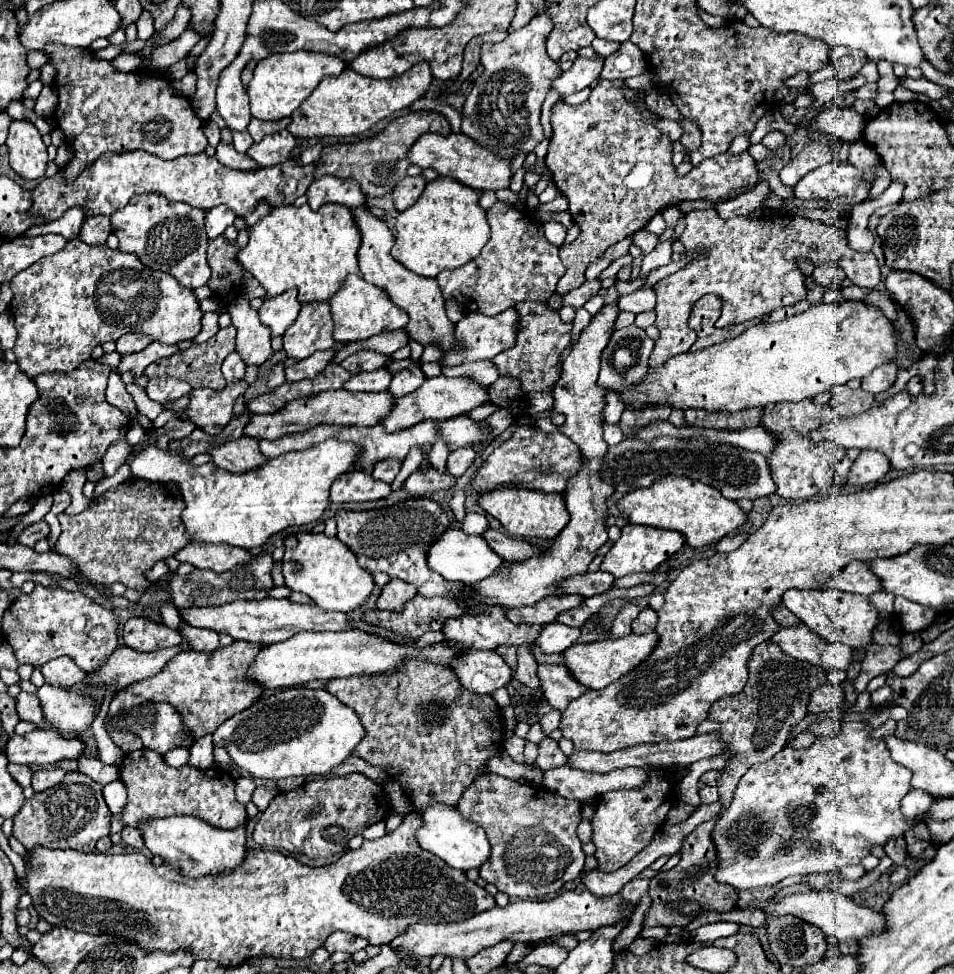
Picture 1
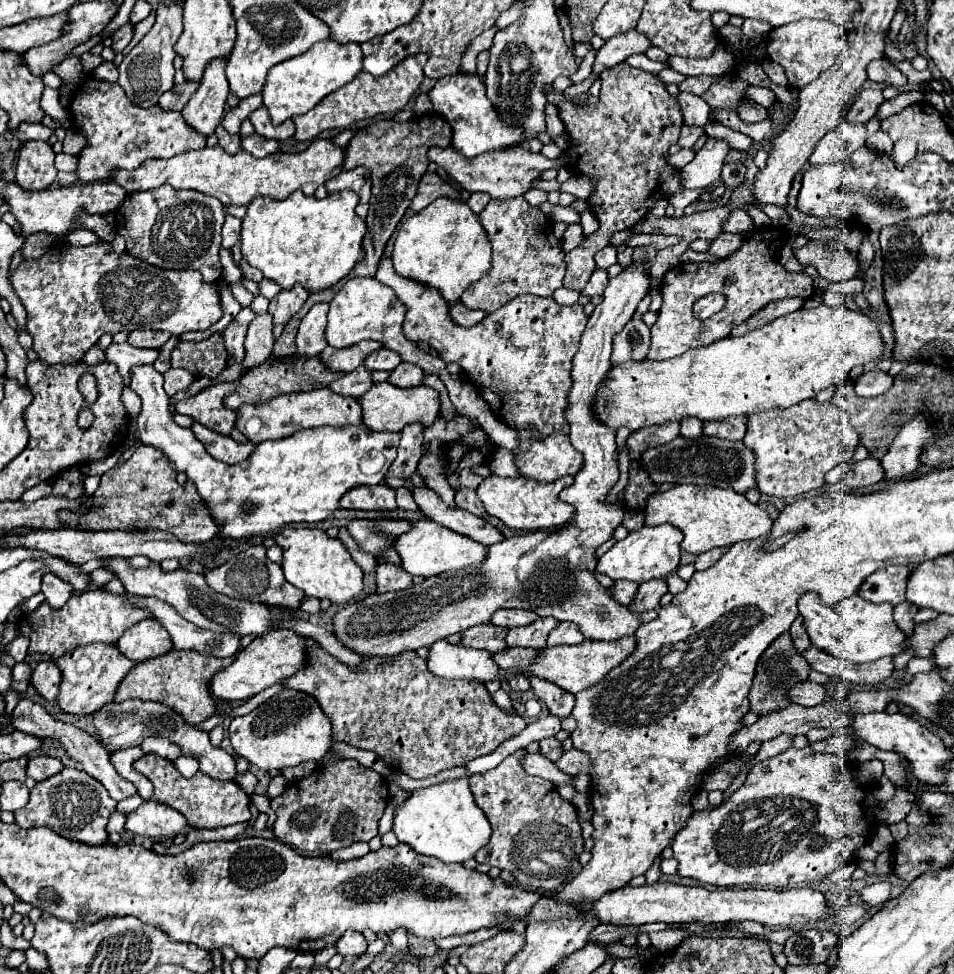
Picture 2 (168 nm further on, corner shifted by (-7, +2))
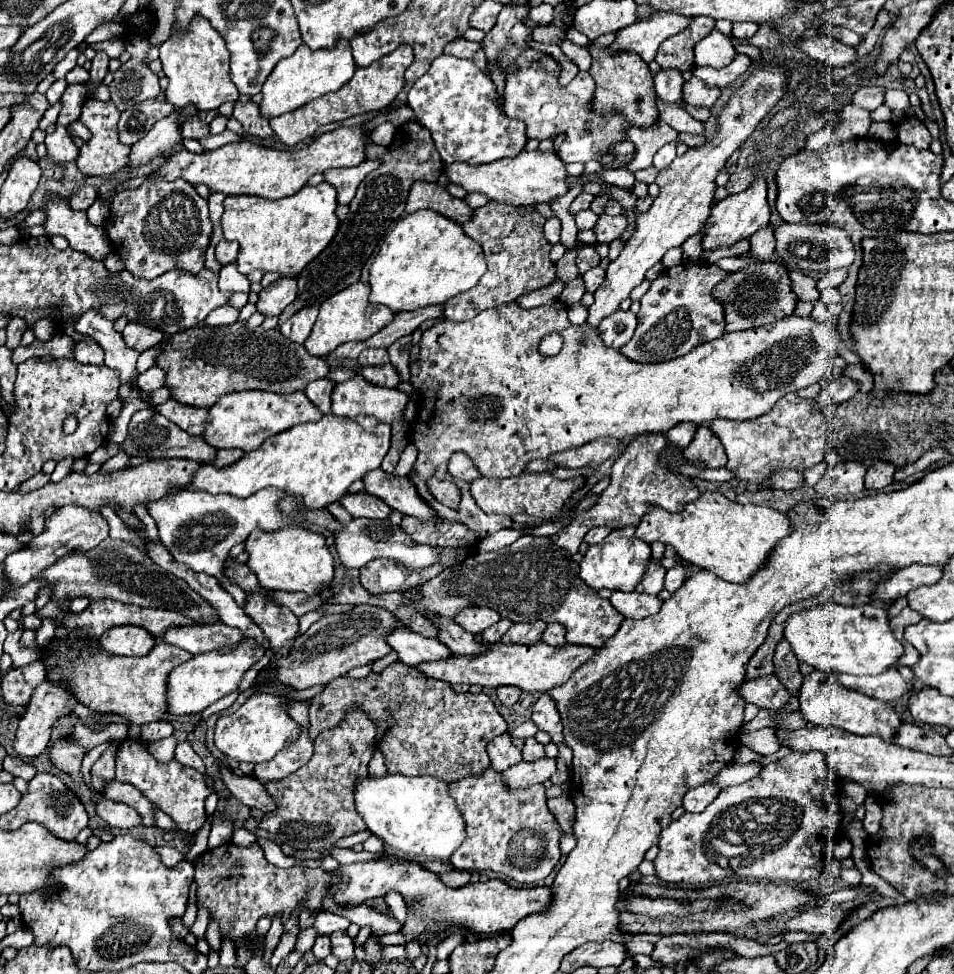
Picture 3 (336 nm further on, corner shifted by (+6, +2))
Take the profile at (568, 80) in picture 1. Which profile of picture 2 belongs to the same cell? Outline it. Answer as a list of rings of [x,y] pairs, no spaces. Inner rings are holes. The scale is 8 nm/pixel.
[[[632,29],[630,33],[624,33],[624,35],[612,37],[610,41],[604,43],[602,49],[598,49],[592,73],[600,75],[602,71],[626,61],[626,57],[630,57],[634,53],[646,53],[646,49],[650,49],[650,47],[652,47],[650,39],[646,39],[636,29]]]

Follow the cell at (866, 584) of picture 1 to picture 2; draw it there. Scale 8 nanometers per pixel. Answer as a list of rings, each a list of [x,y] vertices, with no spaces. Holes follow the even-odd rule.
[[[886,567],[878,569],[858,595],[870,603],[890,603],[898,605],[906,601],[906,583],[912,573],[912,567]]]

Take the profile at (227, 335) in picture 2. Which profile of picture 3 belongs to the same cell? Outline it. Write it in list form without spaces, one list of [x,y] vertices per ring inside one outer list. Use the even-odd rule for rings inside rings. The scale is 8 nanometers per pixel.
[[[229,303],[215,309],[213,313],[209,313],[209,317],[205,319],[205,327],[221,327],[221,325],[231,325],[239,321],[239,311],[233,309]]]

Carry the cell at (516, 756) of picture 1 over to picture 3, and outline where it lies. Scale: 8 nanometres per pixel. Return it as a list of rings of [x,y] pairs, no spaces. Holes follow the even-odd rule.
[[[509,733],[495,737],[487,745],[487,753],[491,757],[491,767],[495,771],[505,771],[505,769],[509,769],[521,761],[521,751],[517,747],[513,747]]]

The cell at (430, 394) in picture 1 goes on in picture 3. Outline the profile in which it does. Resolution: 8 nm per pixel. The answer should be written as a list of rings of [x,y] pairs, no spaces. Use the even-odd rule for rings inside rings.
[[[361,375],[335,385],[333,389],[331,413],[347,419],[357,419],[359,415],[375,417],[381,423],[391,425],[403,417],[409,403],[409,395],[399,389],[375,387]]]

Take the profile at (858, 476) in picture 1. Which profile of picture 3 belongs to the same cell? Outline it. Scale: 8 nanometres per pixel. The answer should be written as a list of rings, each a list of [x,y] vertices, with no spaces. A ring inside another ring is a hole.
[[[837,463],[835,467],[829,467],[825,475],[815,485],[815,491],[829,499],[849,497],[863,491],[863,477],[867,473],[867,467],[861,463]]]

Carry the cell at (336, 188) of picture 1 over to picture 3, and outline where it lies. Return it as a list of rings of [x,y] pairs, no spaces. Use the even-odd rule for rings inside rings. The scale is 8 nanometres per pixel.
[[[363,161],[361,165],[355,167],[343,167],[343,169],[329,169],[325,171],[327,181],[337,189],[337,201],[339,205],[349,205],[351,199],[355,197],[355,191],[359,183],[365,179],[365,175],[373,169],[377,169],[377,161]]]

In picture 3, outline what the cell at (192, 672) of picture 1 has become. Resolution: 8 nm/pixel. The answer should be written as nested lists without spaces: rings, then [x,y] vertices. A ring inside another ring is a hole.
[[[157,643],[149,655],[145,657],[117,657],[105,651],[87,655],[81,653],[77,661],[67,663],[65,659],[59,667],[49,673],[51,681],[65,683],[71,693],[89,709],[103,711],[103,713],[117,713],[123,715],[129,723],[143,725],[151,721],[161,721],[165,715],[165,679],[175,669],[175,665],[183,665],[193,657],[179,647]]]

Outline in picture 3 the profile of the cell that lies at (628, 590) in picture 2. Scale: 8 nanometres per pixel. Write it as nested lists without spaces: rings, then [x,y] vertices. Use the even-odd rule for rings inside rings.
[[[617,591],[617,593],[611,593],[609,601],[613,603],[613,607],[621,615],[625,615],[629,619],[645,619],[645,617],[657,613],[659,607],[661,607],[661,599],[659,597],[643,595],[639,591],[629,591],[629,593]]]

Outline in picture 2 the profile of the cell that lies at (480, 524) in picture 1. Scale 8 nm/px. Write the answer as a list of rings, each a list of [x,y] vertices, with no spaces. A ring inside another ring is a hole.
[[[424,453],[418,461],[418,475],[422,477],[422,481],[426,483],[426,487],[434,489],[442,501],[450,507],[454,507],[454,489],[446,483],[446,475],[444,475],[444,465],[442,465],[442,457],[432,455],[432,453]]]

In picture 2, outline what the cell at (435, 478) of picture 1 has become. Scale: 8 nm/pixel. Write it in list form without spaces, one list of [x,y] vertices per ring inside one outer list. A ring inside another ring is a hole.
[[[462,469],[462,471],[460,471],[460,481],[462,481],[462,487],[478,489],[478,485],[484,481],[484,477],[478,475],[478,473],[474,473],[472,469]]]

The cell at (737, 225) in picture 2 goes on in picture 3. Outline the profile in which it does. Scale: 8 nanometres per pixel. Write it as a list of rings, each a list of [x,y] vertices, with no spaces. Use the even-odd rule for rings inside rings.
[[[697,233],[697,235],[689,237],[689,239],[681,245],[681,249],[683,249],[683,259],[685,259],[685,261],[697,261],[697,259],[699,259],[703,235],[705,235],[705,233]]]

